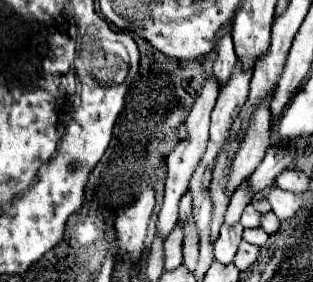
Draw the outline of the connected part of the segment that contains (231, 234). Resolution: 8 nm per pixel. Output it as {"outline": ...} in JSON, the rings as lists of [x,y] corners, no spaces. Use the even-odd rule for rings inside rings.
{"outline":[[[225,223],[221,225],[221,231],[219,231],[219,237],[215,241],[215,259],[223,265],[231,263],[235,253],[237,253],[237,247],[241,243],[241,233],[243,233],[243,227],[241,223],[235,223],[233,227],[225,227]]]}

